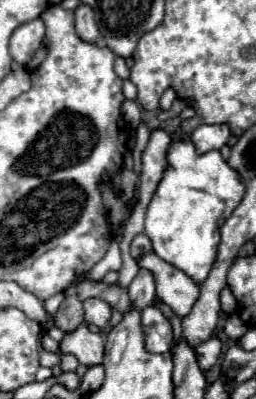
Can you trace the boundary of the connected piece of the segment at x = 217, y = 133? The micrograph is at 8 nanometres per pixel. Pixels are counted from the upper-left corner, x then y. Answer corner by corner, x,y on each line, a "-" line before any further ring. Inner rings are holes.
200,125
196,131
192,131
192,141
196,145
196,151
206,153
212,149
220,149
230,139
230,125

